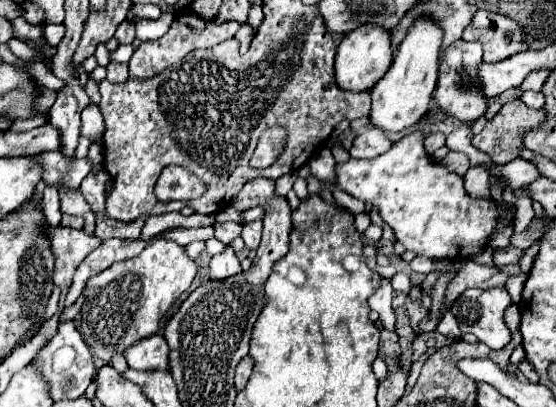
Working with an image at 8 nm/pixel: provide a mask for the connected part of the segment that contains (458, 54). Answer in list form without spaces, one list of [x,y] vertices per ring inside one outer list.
[[[457,40],[453,42],[443,58],[441,58],[441,66],[439,66],[439,82],[437,88],[433,92],[433,102],[439,110],[443,110],[445,114],[461,120],[461,122],[473,122],[479,116],[483,116],[487,112],[487,98],[483,94],[481,82],[479,82],[479,66],[483,64],[483,52],[481,52],[481,44],[477,42],[465,42],[465,40]]]

